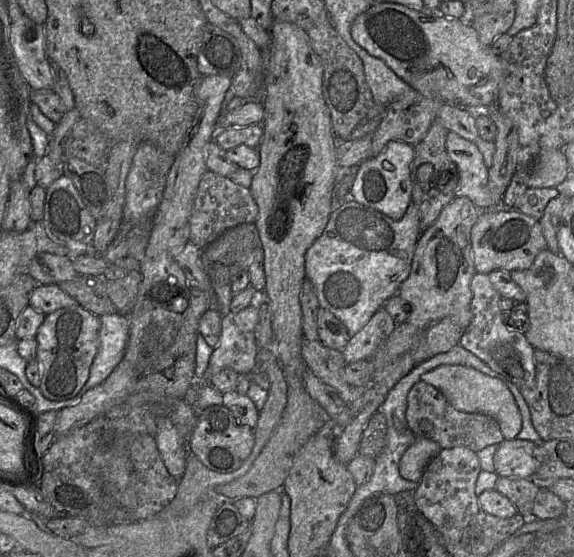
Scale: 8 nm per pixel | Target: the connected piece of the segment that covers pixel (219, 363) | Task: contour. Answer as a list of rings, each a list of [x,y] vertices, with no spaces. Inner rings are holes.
[[[257,303],[236,313],[228,313],[221,319],[221,334],[218,344],[213,348],[210,361],[204,373],[203,383],[208,384],[210,378],[223,369],[232,369],[239,376],[250,374],[256,369],[258,346],[255,329],[259,322]]]

